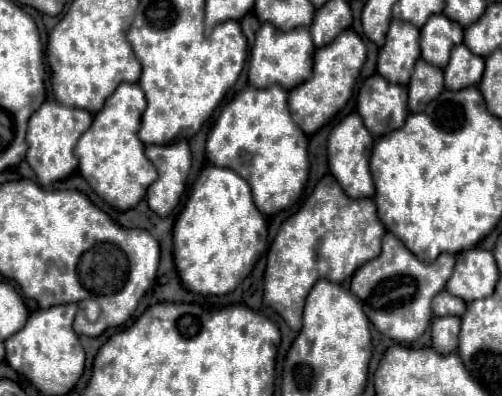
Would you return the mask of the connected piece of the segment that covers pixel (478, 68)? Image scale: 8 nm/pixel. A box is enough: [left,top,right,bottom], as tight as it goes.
[444,44,484,90]

